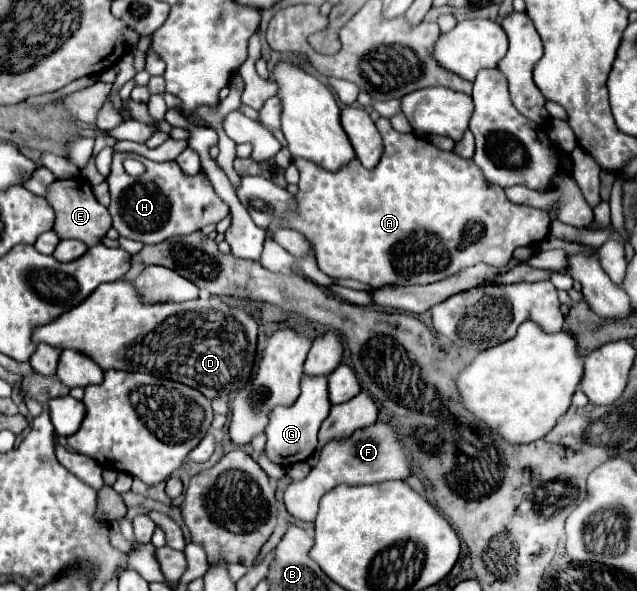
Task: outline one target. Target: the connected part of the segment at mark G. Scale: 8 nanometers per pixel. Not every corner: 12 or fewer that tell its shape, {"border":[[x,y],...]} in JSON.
{"border":[[303,375],[299,399],[269,415],[265,451],[307,461],[331,411],[327,377]]}

